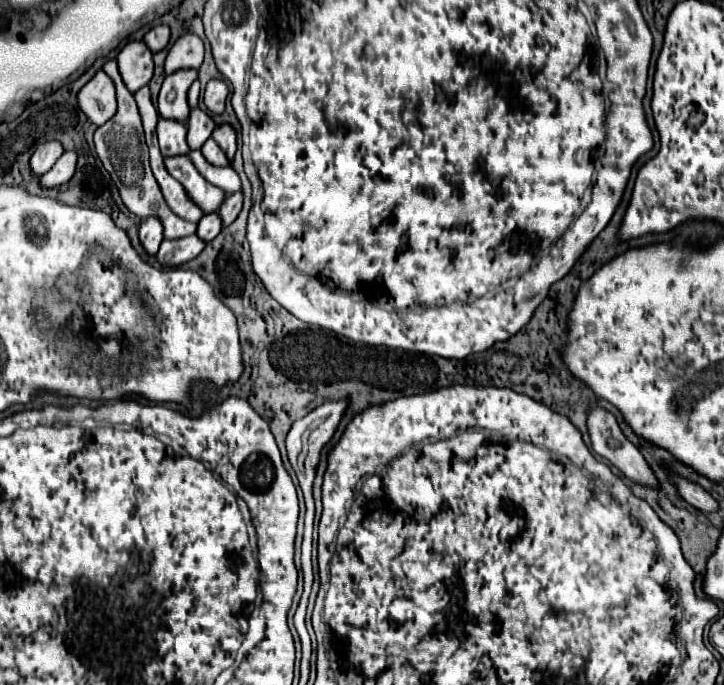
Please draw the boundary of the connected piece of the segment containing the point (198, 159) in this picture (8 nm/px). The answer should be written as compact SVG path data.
M191 151L189 153L193 165L197 167L197 171L203 175L203 179L215 187L219 187L225 195L233 195L241 189L241 181L239 181L239 175L233 171L233 167L213 167L209 165L201 151Z

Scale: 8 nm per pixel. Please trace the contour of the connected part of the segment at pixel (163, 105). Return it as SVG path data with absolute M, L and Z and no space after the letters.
M181 69L165 77L163 87L159 91L159 115L161 117L187 121L187 115L189 115L187 91L195 79L197 79L195 69Z

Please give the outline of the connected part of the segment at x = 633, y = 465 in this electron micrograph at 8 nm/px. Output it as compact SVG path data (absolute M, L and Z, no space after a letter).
M593 407L587 413L587 429L591 437L591 447L597 455L609 459L619 471L623 471L629 479L657 487L657 479L649 465L645 463L639 449L623 435L617 419L601 409Z

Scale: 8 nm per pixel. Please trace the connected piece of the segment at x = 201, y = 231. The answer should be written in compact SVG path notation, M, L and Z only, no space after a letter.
M217 213L203 215L203 219L197 225L197 237L205 239L205 243L215 239L219 235L219 231L221 231L221 217Z

